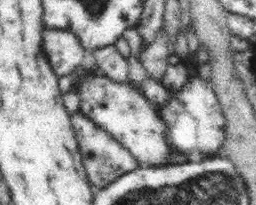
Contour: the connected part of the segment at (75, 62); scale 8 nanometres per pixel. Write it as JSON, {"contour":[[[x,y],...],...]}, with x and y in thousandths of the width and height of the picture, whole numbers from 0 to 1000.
{"contour":[[[176,137],[164,249],[180,259],[180,288],[227,380],[285,356],[305,322],[348,293],[348,263],[313,210],[313,185],[277,146]]]}

